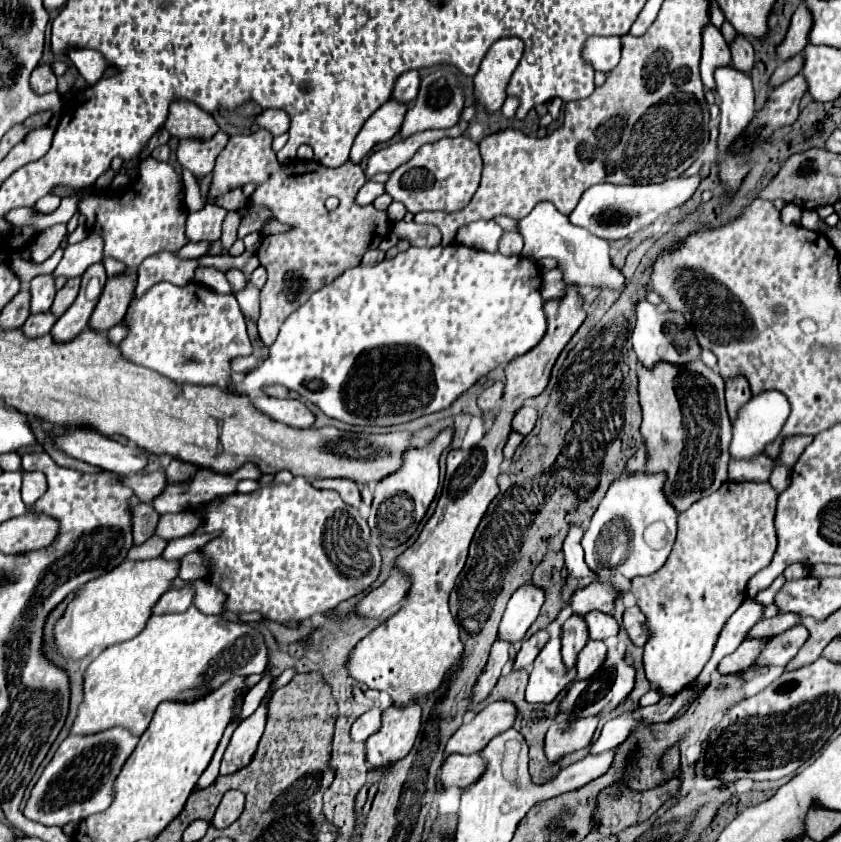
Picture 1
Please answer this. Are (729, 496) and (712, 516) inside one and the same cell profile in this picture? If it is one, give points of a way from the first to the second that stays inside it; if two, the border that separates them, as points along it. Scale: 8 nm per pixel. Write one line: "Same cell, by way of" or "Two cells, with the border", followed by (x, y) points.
Same cell, by way of (722, 507)

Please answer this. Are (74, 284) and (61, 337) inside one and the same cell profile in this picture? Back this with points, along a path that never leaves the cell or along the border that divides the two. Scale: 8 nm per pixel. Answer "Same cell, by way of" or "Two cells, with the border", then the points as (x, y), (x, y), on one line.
Two cells, with the border (57, 318), (62, 317), (78, 298), (82, 283)

